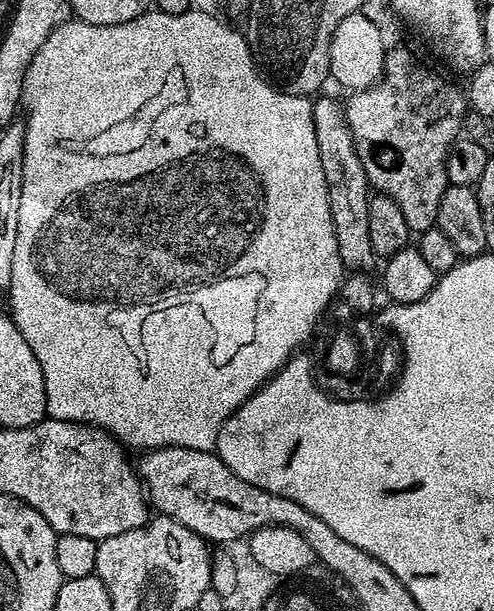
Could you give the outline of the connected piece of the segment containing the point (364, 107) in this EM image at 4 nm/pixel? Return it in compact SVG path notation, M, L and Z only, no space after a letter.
M398 46L387 49L386 52L386 71L382 73L382 79L375 86L369 86L366 90L356 90L349 95L350 99L345 99L344 109L346 111L346 123L352 132L352 140L356 148L356 156L360 156L360 164L364 166L364 172L368 176L371 187L377 193L388 196L392 200L396 200L396 204L400 204L400 212L404 212L404 220L408 220L411 231L421 232L431 229L438 221L438 209L440 208L440 200L444 196L446 187L446 157L450 149L454 147L460 135L463 133L463 122L468 113L468 99L461 89L457 90L452 83L446 78L441 78L434 70L429 70L424 63L418 62L418 58L410 50Z

